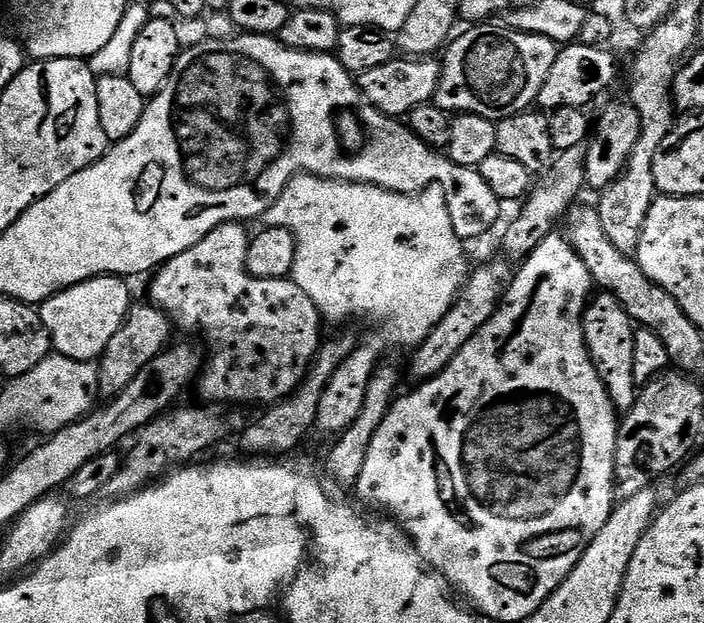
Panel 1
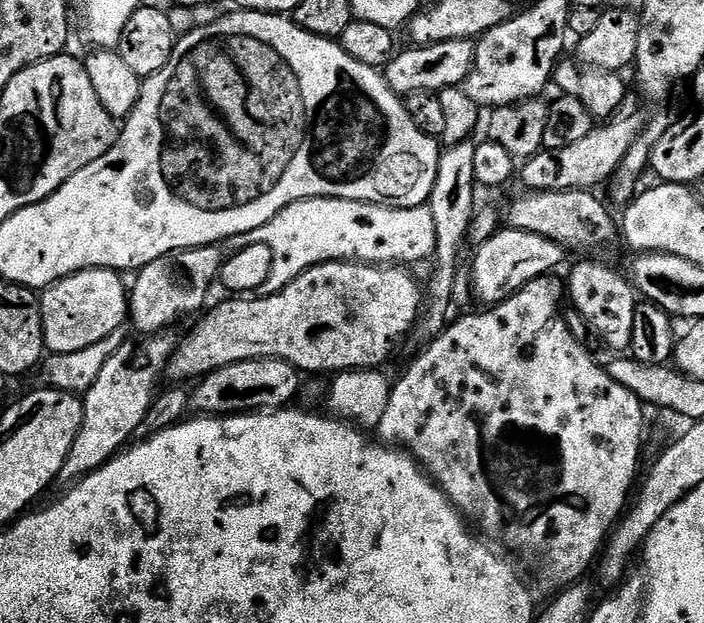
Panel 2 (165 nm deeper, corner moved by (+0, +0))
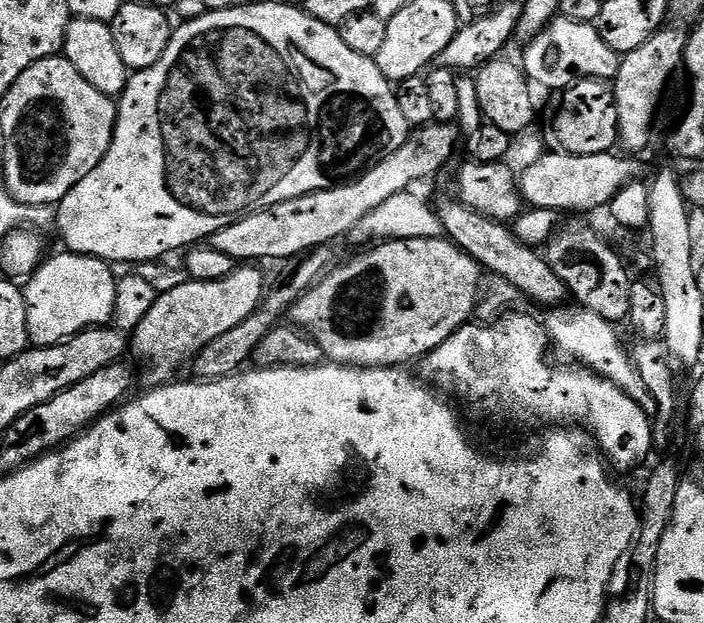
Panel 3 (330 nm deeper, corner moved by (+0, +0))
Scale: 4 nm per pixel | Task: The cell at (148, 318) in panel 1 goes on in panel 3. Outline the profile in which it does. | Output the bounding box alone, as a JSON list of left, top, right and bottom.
[210,122,461,262]

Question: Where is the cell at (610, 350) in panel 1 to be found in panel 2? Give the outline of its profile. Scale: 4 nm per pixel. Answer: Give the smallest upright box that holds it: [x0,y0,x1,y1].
[566,260,638,354]

